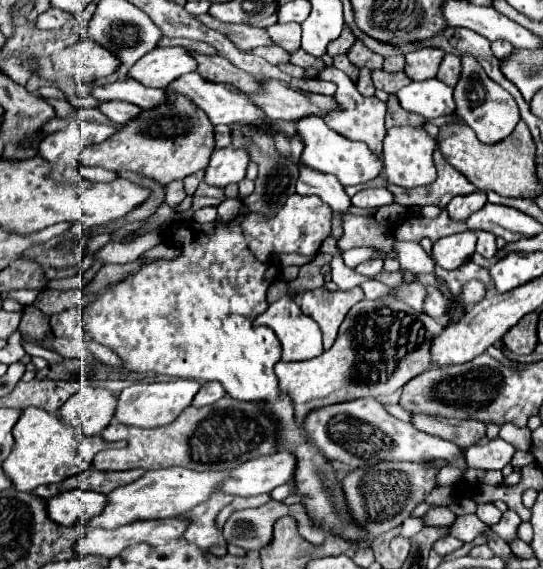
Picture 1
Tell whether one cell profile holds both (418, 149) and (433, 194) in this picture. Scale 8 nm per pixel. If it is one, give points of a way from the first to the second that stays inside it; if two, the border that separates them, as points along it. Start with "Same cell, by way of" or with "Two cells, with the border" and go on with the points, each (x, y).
Two cells, with the border (388, 183), (408, 189), (432, 184), (438, 176), (433, 156), (437, 148)

